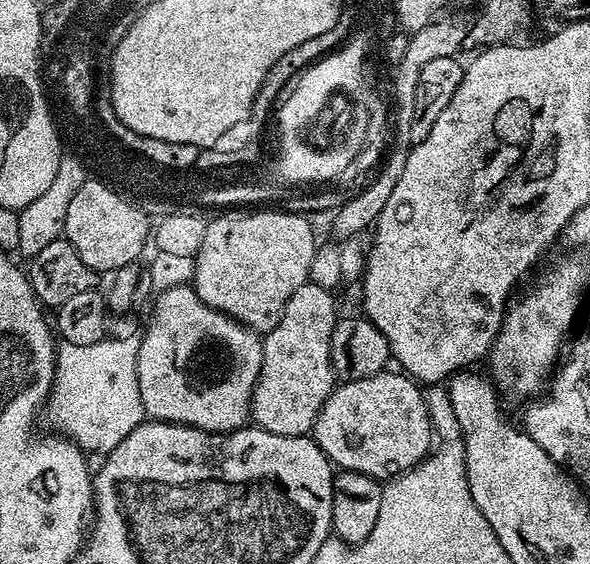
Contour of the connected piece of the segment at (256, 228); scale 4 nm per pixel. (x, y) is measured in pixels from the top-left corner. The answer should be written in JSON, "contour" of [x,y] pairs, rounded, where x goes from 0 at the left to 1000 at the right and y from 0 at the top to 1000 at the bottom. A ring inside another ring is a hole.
{"contour":[[[392,371],[383,376],[386,381],[371,381],[364,390],[359,387],[353,394],[351,404],[347,406],[347,420],[341,427],[341,441],[332,449],[327,461],[327,472],[331,472],[327,507],[334,527],[341,527],[341,534],[347,534],[347,541],[368,548],[378,559],[386,559],[400,573],[417,580],[420,587],[451,590],[466,582],[469,569],[476,569],[476,555],[483,548],[490,527],[497,527],[497,520],[503,520],[503,512],[510,504],[522,500],[527,482],[527,465],[537,443],[537,429],[534,431],[534,410],[527,404],[525,392],[520,390],[525,387],[519,379],[502,378],[492,371],[478,371],[480,374],[442,372],[449,371]]]}

